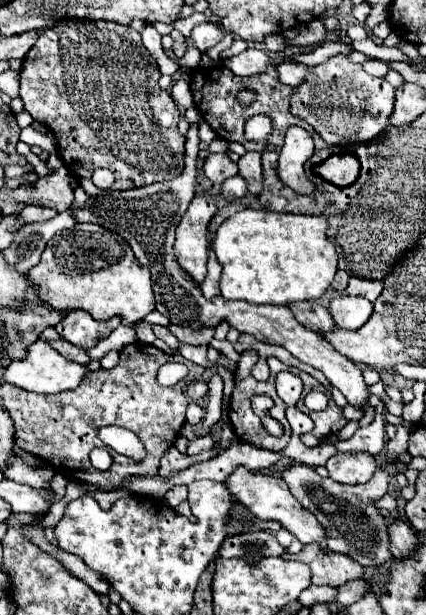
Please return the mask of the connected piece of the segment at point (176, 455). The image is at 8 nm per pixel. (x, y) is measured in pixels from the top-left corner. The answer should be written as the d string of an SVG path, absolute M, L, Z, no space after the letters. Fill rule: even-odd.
M170 447L166 451L166 457L162 457L158 473L162 477L170 477L170 475L176 475L176 473L188 469L190 465L194 465L196 462L207 461L215 456L216 454L213 449L203 450L196 455L190 456L186 455L186 453L180 453L176 447Z

